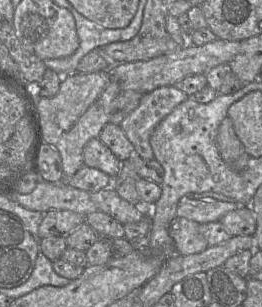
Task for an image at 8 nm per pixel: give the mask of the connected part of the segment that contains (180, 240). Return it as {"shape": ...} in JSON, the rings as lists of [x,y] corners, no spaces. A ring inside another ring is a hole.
{"shape":[[[180,217],[170,222],[169,235],[173,240],[176,254],[197,254],[209,247],[206,239],[200,233],[200,225],[198,222]]]}

